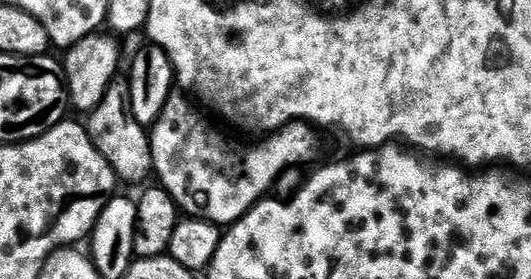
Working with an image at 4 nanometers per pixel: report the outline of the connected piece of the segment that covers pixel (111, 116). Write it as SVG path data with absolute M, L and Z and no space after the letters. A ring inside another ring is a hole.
M122 77L115 78L110 84L108 93L104 93L104 101L100 101L100 105L96 105L96 109L89 112L87 119L90 120L85 120L84 126L87 133L90 134L92 145L96 145L104 161L112 165L114 174L119 180L123 184L142 182L145 184L147 182L145 179L151 178L154 170L152 149L147 128L142 127L140 121L136 121L132 113L129 82Z

